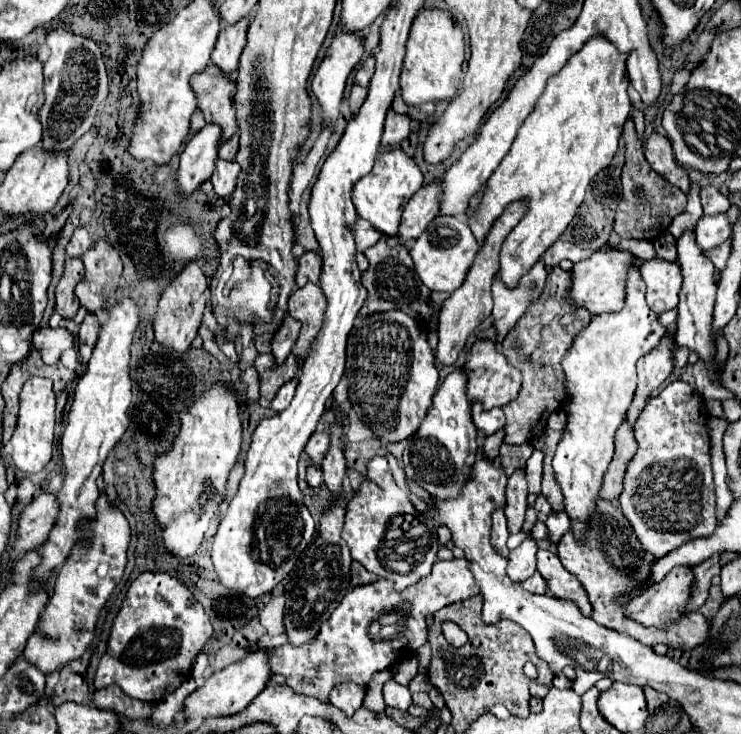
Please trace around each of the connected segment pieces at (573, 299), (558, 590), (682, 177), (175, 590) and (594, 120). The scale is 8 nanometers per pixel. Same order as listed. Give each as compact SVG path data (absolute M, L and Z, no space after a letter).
M599 250L591 258L575 262L571 268L571 288L565 296L567 304L587 308L591 314L603 312L619 312L625 304L625 280L627 270L635 262L631 252L627 250Z
M539 550L537 552L537 570L547 580L549 592L553 596L573 600L585 616L591 616L591 602L587 598L587 592L583 590L581 582L563 568L563 564L555 552Z
M651 134L645 140L645 158L651 164L651 168L655 172L659 172L665 180L669 180L671 184L675 184L677 188L681 188L685 194L689 194L691 182L687 178L687 168L679 166L677 160L673 158L673 148L669 138L659 136L659 134Z
M143 572L131 582L123 606L113 620L107 650L99 660L93 684L97 690L101 690L115 682L131 698L157 704L163 700L163 696L175 692L191 676L193 660L207 644L211 634L213 626L209 622L209 616L205 614L203 606L193 598L187 586L183 586L177 578L171 578L169 574L163 572Z
M595 36L583 46L577 54L573 54L563 70L559 74L551 76L547 80L547 86L543 94L539 96L539 102L535 104L535 110L527 116L527 122L519 128L519 134L515 136L515 142L511 144L511 150L503 158L503 162L497 166L495 174L487 180L485 194L475 210L467 214L469 228L473 236L477 238L477 244L481 246L487 238L487 232L491 230L493 222L503 214L503 210L513 202L527 202L527 212L521 218L521 222L509 232L503 248L501 248L501 266L497 276L501 282L509 288L515 288L519 284L519 278L531 270L531 266L543 256L543 252L559 240L559 236L567 230L569 222L577 214L579 204L583 202L585 190L591 182L591 178L609 166L617 152L619 136L623 130L623 124L631 112L631 102L627 96L627 72L625 72L625 54L621 54L607 38Z

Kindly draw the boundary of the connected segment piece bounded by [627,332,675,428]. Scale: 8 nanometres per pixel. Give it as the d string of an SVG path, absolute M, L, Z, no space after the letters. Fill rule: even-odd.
M673 332L667 334L667 338L661 340L661 344L647 356L643 356L637 362L637 376L639 384L635 390L635 400L627 412L627 422L631 428L635 428L635 422L639 414L643 412L643 406L647 398L669 378L673 372L673 354L675 354L675 344L673 344Z

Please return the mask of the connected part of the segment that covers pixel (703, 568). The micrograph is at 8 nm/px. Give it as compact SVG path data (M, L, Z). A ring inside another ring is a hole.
M713 554L713 558L709 558L705 564L699 564L693 568L695 572L695 592L687 604L687 610L699 610L699 606L705 602L707 594L709 594L709 586L711 586L711 578L715 574L721 572L721 566L719 566L719 556L721 554Z

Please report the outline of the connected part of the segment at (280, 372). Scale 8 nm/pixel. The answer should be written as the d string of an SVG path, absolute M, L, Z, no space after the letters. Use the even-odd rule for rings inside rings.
M271 354L257 356L255 370L259 374L259 396L267 398L267 400L273 400L277 390L295 376L297 366L299 366L299 362L297 362L297 358L293 354L287 356L283 366L277 366L273 362Z

